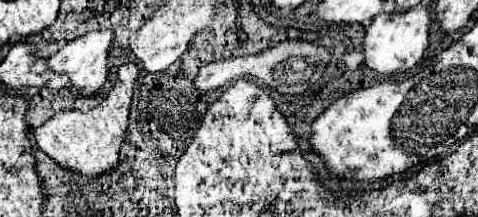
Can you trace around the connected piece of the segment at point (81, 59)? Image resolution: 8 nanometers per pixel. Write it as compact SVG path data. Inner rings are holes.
M102 29L102 31L90 31L82 37L76 37L68 41L60 51L56 51L50 57L50 67L58 73L70 75L72 87L80 89L82 95L90 95L98 91L104 81L108 79L108 59L110 59L110 47L114 41L114 31L112 29Z

